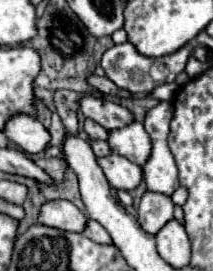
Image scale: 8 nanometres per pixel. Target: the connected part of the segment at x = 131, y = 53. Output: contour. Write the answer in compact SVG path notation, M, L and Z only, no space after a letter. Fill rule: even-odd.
M130 42L112 46L110 50L104 52L100 60L106 78L110 78L118 88L136 94L152 92L158 86L158 82L154 82L150 76L152 64L154 58L146 58L138 54Z

